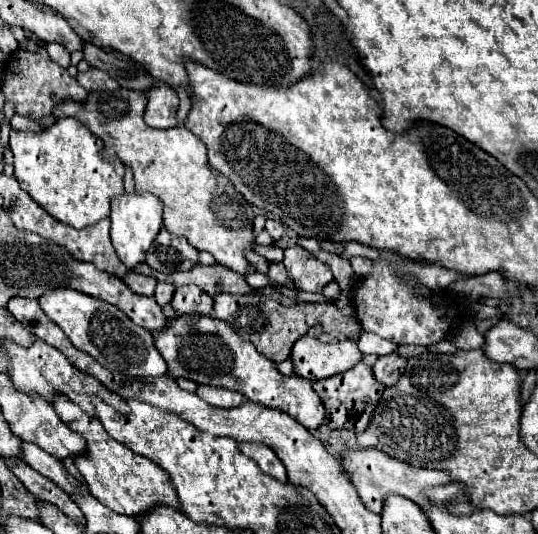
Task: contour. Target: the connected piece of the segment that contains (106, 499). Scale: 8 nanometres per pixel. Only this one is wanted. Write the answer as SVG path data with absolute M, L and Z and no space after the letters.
M62 394L56 396L54 410L70 430L82 434L88 440L86 456L74 458L74 464L80 470L80 474L86 478L86 486L88 486L90 494L94 498L98 498L98 502L102 502L104 506L110 506L110 510L114 510L118 514L126 514L126 516L134 516L134 518L152 510L154 506L172 506L172 508L180 510L178 494L176 494L166 470L154 466L154 462L150 462L148 458L142 458L134 452L130 452L130 448L126 448L124 444L118 444L118 440L108 436L108 432L104 430L104 426L100 424L98 418L92 418L86 412L82 412L66 396L64 398L62 398Z

